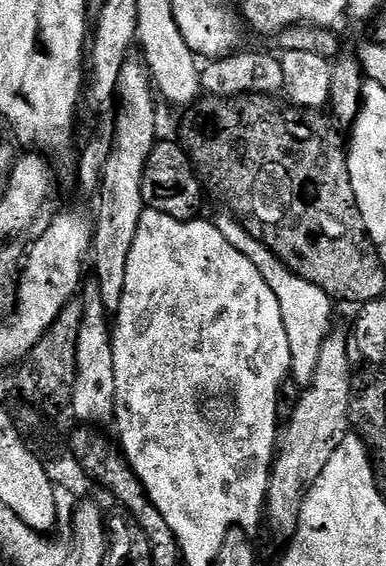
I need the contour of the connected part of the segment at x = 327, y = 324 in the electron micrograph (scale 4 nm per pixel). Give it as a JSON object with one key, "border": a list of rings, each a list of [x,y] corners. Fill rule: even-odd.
{"border":[[[224,216],[219,219],[216,218],[215,221],[223,239],[227,239],[227,243],[231,243],[231,247],[235,247],[235,251],[247,255],[247,259],[251,259],[251,263],[255,263],[255,267],[259,271],[259,275],[263,275],[267,287],[271,287],[271,291],[275,291],[275,299],[279,299],[283,311],[283,327],[287,331],[287,343],[291,347],[292,380],[297,380],[301,387],[312,385],[321,348],[334,328],[333,308],[335,308],[335,302],[333,298],[328,297],[319,287],[315,287],[315,283],[307,283],[307,279],[292,273],[284,262],[279,260],[257,238],[256,232],[250,231],[248,233],[245,230],[248,228],[236,216]]]}

